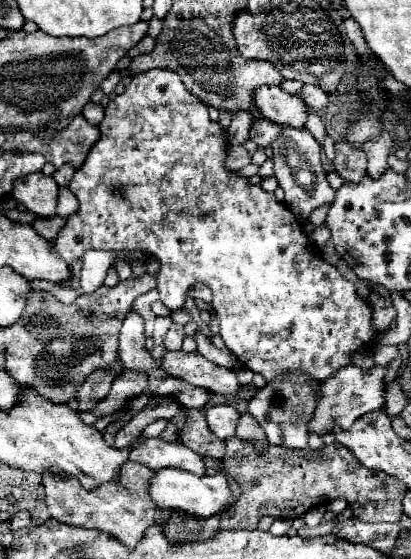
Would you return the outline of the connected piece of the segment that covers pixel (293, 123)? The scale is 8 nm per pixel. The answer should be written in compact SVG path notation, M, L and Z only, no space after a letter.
M262 85L254 89L252 93L256 109L270 121L278 125L290 125L290 127L304 127L306 121L306 105L302 105L302 99L298 95L290 95L282 91L278 85Z

